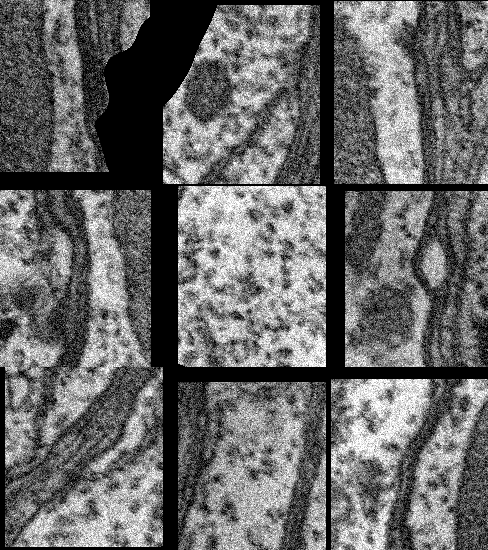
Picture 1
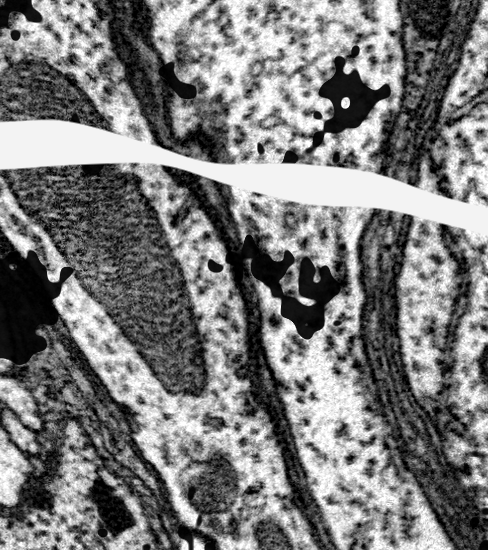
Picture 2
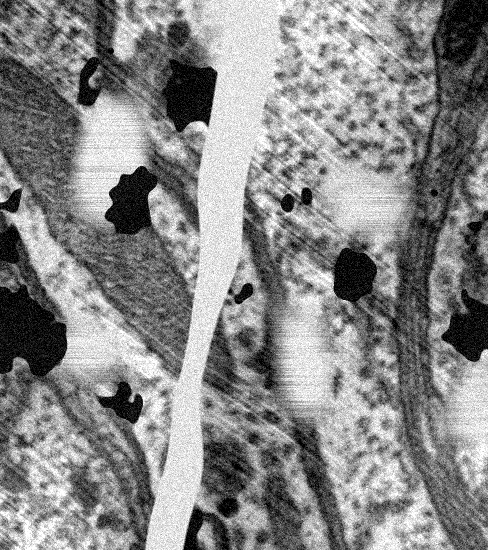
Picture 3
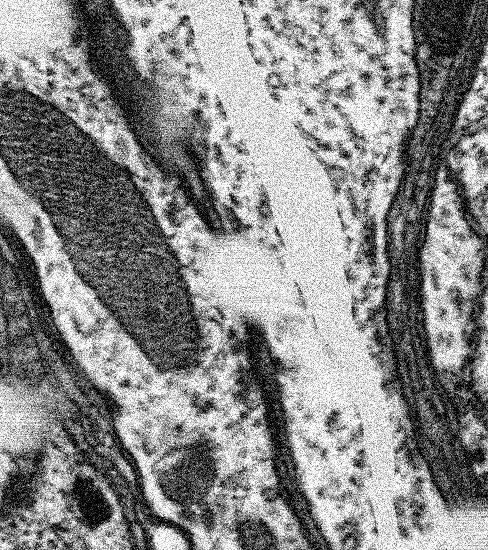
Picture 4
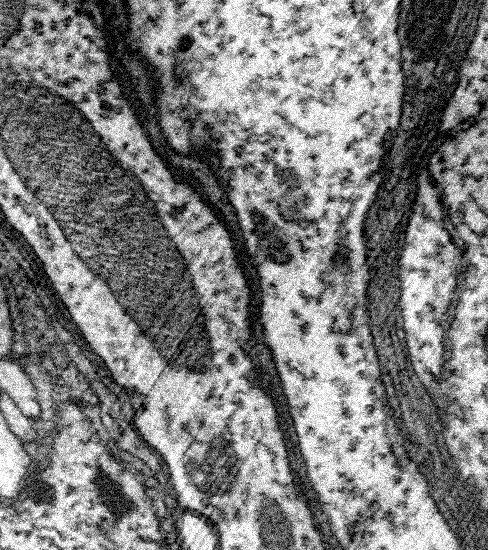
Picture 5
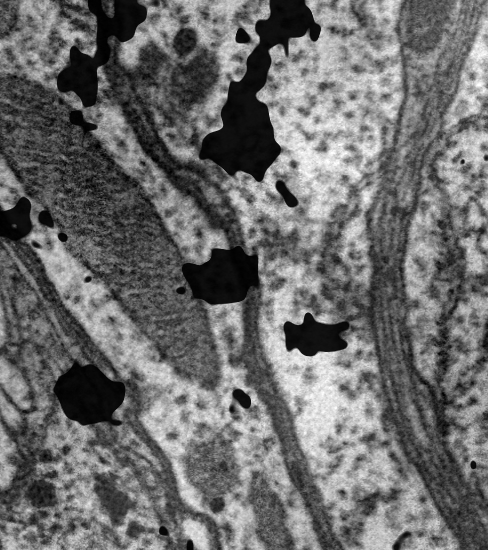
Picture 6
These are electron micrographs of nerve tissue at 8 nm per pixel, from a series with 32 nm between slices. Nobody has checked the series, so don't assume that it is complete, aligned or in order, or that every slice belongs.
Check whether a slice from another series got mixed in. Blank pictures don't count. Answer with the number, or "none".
none

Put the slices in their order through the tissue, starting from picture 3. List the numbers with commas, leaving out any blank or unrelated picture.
3, 6, 1, 5, 2, 4

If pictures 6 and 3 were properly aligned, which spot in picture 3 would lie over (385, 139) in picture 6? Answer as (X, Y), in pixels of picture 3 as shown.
(416, 151)

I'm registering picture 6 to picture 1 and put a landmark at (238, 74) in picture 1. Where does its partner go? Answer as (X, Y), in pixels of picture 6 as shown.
(487, 372)

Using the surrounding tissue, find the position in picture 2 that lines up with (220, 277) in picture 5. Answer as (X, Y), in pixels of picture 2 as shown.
(218, 298)

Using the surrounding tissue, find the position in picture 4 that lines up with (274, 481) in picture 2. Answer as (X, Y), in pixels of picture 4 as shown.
(257, 472)

